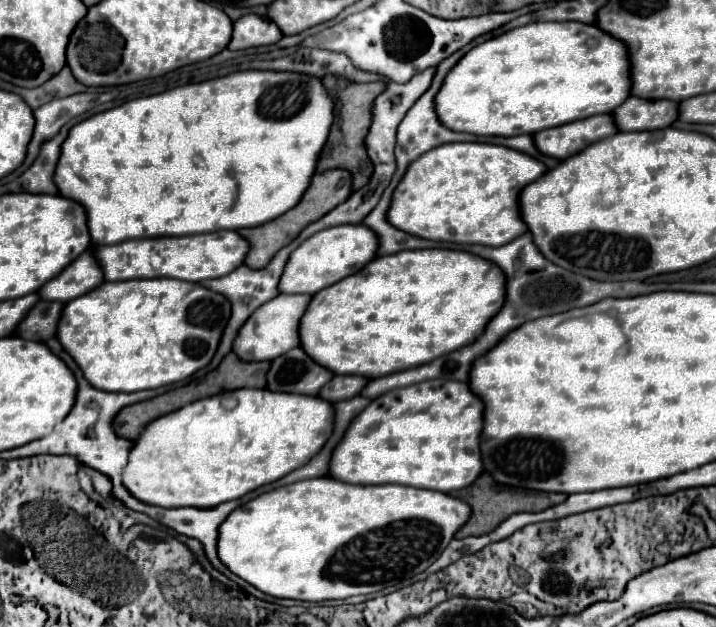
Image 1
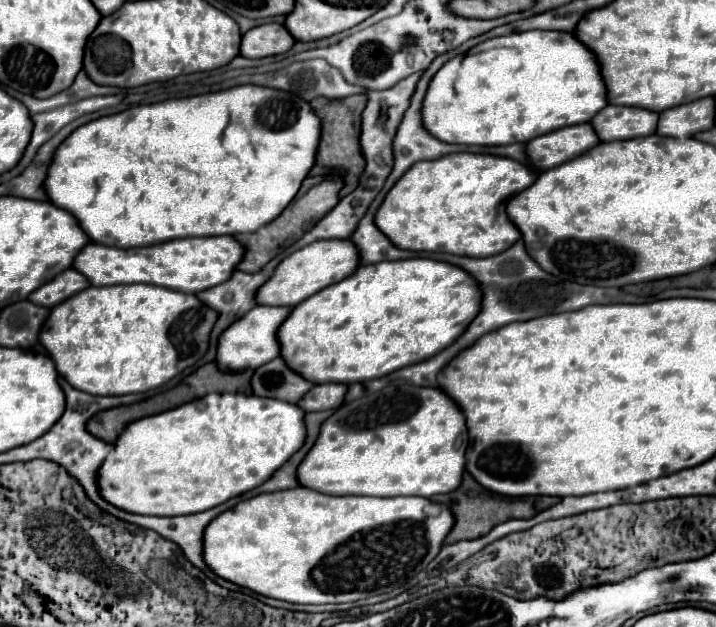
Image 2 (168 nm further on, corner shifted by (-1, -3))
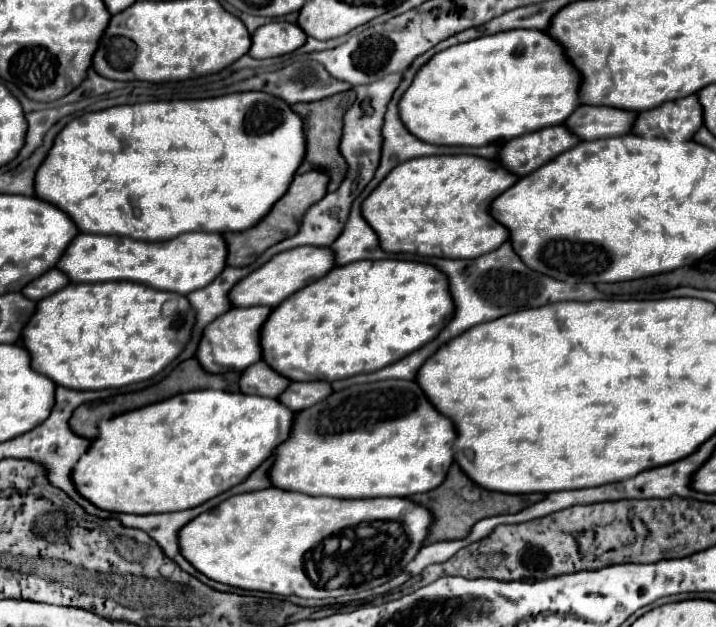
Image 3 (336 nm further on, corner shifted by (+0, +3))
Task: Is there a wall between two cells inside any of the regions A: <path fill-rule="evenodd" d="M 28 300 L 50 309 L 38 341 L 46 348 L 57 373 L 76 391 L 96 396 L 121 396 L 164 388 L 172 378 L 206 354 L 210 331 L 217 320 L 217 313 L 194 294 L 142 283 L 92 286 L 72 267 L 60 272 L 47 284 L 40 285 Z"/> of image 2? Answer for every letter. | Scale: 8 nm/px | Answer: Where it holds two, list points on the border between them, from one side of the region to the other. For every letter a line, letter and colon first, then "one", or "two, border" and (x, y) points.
A: two, border (90, 285), (54, 305), (51, 309)

